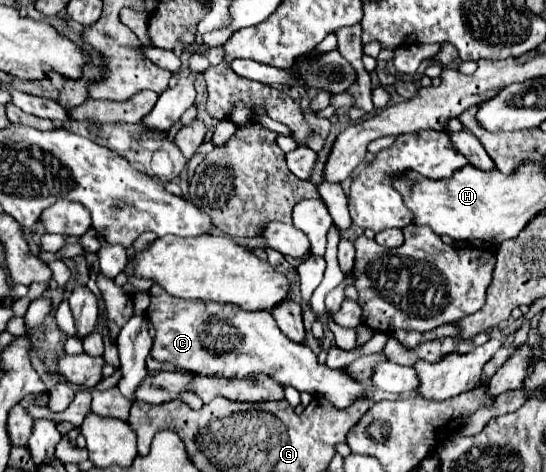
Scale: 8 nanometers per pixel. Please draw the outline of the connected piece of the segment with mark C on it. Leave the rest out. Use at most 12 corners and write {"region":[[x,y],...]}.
{"region":[[150,290],[152,358],[270,374],[344,410],[370,390],[290,342],[272,314]]}

